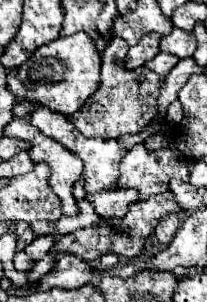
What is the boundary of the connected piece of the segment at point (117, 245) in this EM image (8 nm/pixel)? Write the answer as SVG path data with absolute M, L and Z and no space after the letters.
M165 191L165 193L159 193L159 195L151 195L147 201L135 201L135 203L129 205L129 211L127 211L125 217L99 219L99 223L95 223L91 227L77 229L77 231L73 231L69 235L59 237L59 241L53 245L53 249L41 261L35 263L35 267L29 271L29 277L39 279L43 273L47 273L55 265L53 259L57 257L57 253L73 253L75 257L79 257L79 259L83 259L87 263L99 259L103 253L115 253L115 255L133 259L133 257L141 255L141 251L145 247L145 241L153 233L155 225L159 225L161 217L167 215L167 213L179 213L179 209L175 205L175 197L173 197L171 191Z

